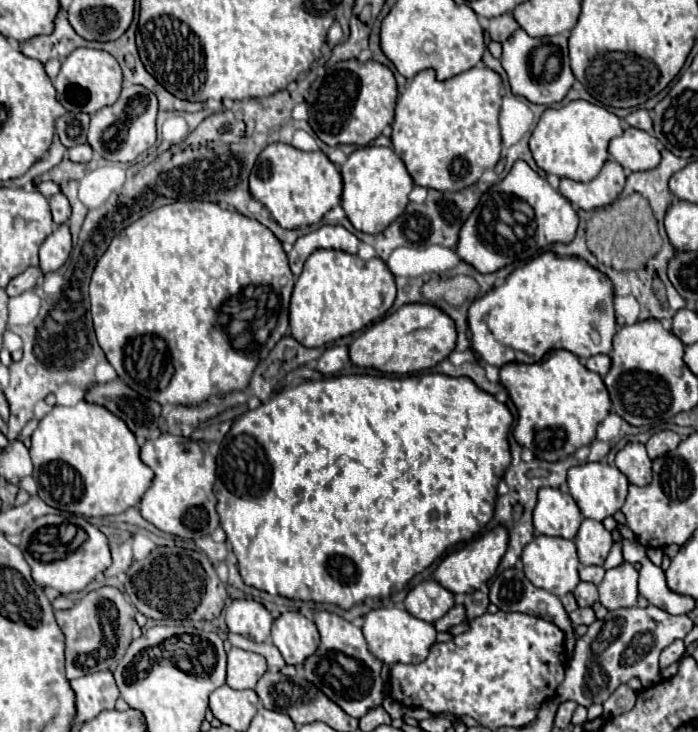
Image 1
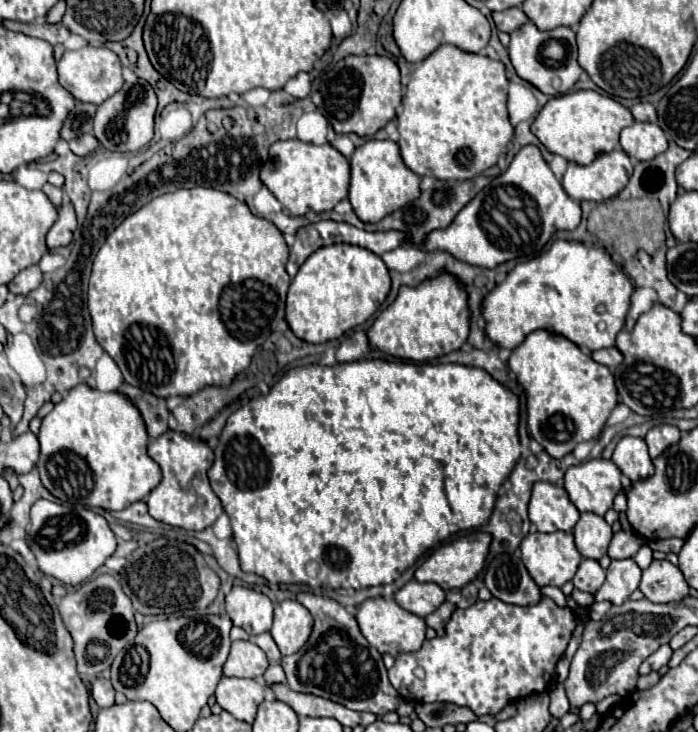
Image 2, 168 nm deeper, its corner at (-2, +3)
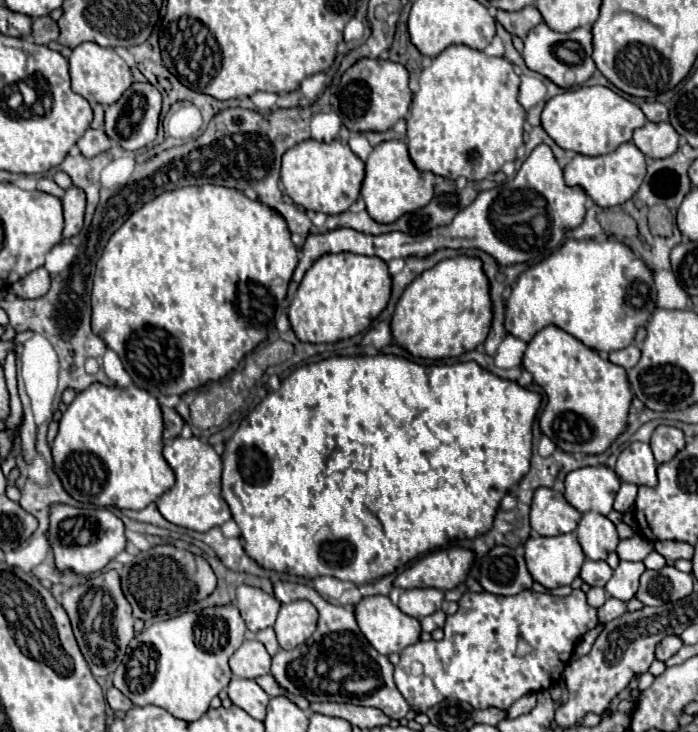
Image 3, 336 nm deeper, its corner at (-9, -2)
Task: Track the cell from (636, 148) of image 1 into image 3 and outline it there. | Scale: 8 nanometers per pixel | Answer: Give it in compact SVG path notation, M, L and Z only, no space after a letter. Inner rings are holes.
M648 122L634 132L632 142L648 158L668 158L678 148L678 134L668 122Z

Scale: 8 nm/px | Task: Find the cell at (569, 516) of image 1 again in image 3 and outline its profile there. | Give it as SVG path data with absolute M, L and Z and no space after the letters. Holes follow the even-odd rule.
M552 488L536 490L530 512L530 526L540 536L558 536L574 532L578 528L580 518L582 514L564 500L564 494L554 492Z

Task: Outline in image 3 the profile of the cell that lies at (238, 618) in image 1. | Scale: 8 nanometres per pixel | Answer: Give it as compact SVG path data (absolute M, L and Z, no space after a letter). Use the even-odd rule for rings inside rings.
M246 584L238 586L236 590L236 606L242 614L242 620L246 622L246 628L252 632L260 632L264 628L274 626L280 608L274 596Z

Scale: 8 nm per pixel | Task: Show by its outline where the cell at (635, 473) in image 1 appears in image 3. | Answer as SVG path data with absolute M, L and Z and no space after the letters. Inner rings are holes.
M632 442L628 448L624 448L616 462L616 474L620 480L636 486L656 486L656 460L650 444Z

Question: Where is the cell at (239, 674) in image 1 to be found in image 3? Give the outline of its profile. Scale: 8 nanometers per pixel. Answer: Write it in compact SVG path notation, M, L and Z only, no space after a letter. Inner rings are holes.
M244 640L244 644L230 658L230 668L240 678L258 678L270 674L270 654L258 640Z

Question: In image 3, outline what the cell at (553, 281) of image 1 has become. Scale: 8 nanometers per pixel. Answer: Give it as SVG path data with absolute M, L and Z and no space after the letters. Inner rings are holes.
M614 238L600 240L566 240L560 250L556 250L546 260L530 266L518 278L506 300L504 328L508 334L528 342L536 332L546 326L558 326L578 338L588 348L608 354L630 346L638 326L642 326L648 316L656 310L656 288L648 266L636 260L632 250Z

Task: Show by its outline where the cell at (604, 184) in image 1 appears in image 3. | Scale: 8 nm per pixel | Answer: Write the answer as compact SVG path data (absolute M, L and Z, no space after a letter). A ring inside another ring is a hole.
M624 142L620 148L604 156L590 158L576 154L574 160L564 168L564 180L568 186L582 188L598 206L610 208L624 204L636 194L636 190L644 180L644 172L646 172L646 156L632 142Z

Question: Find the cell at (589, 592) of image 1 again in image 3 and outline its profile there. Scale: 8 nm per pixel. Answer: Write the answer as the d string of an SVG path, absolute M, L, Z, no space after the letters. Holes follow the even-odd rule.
M586 560L580 572L580 578L588 584L588 586L600 586L604 588L606 582L612 578L612 568L606 562L594 562L594 560Z

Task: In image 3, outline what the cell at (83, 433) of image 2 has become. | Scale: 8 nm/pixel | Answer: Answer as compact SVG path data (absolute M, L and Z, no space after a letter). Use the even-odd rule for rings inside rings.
M90 384L86 390L78 392L74 402L60 418L58 434L52 442L54 472L58 474L64 490L82 504L92 506L114 506L120 510L142 510L156 502L174 484L174 472L162 456L162 412L154 396L138 386L120 390L116 386Z

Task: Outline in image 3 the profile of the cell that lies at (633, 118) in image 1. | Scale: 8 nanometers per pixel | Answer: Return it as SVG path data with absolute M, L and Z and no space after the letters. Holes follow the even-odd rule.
M644 102L642 112L650 122L668 122L668 108L660 102Z

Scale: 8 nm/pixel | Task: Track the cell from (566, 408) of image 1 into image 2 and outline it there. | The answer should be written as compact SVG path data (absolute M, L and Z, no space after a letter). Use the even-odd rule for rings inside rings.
M537 329L527 335L527 339L511 351L509 369L517 375L517 381L527 391L527 425L531 437L543 445L543 449L555 459L565 457L575 449L577 443L597 439L605 427L605 421L613 407L619 403L615 377L609 367L593 361L591 355L585 355L573 341L563 335Z

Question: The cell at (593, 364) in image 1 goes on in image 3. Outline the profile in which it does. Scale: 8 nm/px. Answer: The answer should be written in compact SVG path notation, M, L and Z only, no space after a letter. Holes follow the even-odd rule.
M628 346L628 348L622 348L622 350L610 352L610 354L608 354L608 360L610 360L612 364L618 364L618 366L630 370L630 368L634 368L634 366L638 364L638 360L640 360L640 350L638 350L636 346Z

